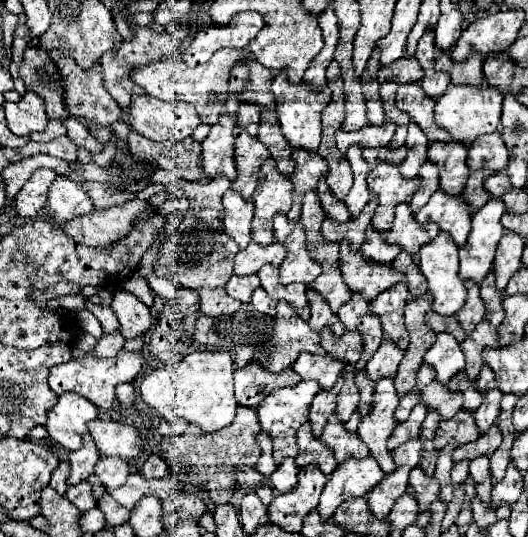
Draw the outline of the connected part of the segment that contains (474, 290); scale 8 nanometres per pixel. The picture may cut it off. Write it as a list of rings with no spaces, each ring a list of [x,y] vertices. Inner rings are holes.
[[[469,282],[467,288],[467,302],[463,306],[463,310],[459,310],[459,314],[455,314],[457,322],[463,326],[463,332],[469,336],[473,332],[473,328],[485,318],[485,304],[479,296],[479,286]]]

